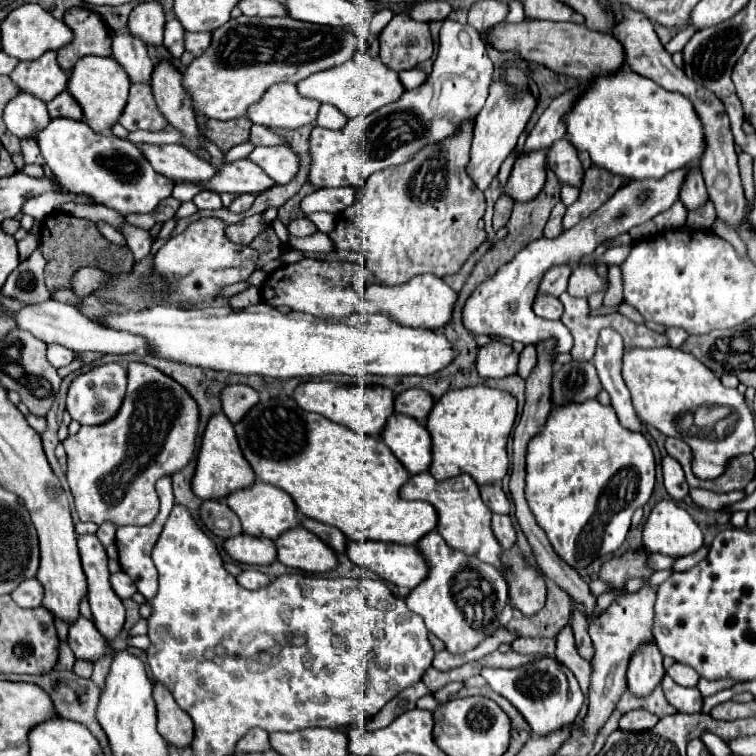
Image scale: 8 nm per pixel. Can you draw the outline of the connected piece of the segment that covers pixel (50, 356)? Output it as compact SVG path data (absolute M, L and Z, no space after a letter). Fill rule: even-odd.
M51 344L51 346L47 348L47 360L49 360L55 368L61 368L61 366L71 364L73 358L75 358L75 352L71 352L69 348L55 346L55 344Z

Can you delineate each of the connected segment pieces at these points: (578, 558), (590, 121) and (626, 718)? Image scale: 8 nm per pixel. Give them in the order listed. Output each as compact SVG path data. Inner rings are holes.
M587 400L583 404L567 404L563 408L555 408L551 410L549 418L547 418L547 424L545 428L541 430L539 436L535 436L531 442L529 442L529 452L527 452L527 488L525 488L525 494L527 494L527 502L529 502L529 508L533 512L533 516L537 518L539 526L545 530L551 546L555 548L555 552L569 564L573 566L575 570L583 570L587 568L595 558L599 556L605 556L605 554L613 554L615 550L621 548L621 544L625 542L625 536L629 532L629 524L631 524L631 516L637 508L641 508L653 494L653 486L655 486L655 456L653 456L653 450L649 446L649 440L641 434L635 434L635 432L629 432L625 430L619 420L617 420L617 414L611 406L603 406L599 404L597 400Z
M629 68L621 70L619 74L597 76L589 86L589 90L575 102L573 110L565 116L565 122L571 144L577 150L589 152L593 164L597 164L599 168L607 168L611 174L621 174L627 176L629 180L643 180L643 178L659 180L671 170L699 162L707 146L703 136L703 124L691 100L687 100L679 92L669 92L661 88L653 80L639 76Z
M629 710L621 716L619 728L621 730L649 730L659 722L659 718L647 710Z

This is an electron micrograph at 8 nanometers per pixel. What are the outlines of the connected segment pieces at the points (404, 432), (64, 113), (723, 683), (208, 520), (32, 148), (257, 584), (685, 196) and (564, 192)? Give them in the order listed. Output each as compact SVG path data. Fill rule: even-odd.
M393 414L381 432L381 440L395 454L395 458L407 468L409 474L421 474L431 464L431 436L411 416Z
M61 92L51 102L47 102L47 110L51 118L71 118L71 120L83 120L81 106L75 102L75 98L69 92Z
M699 680L699 684L697 684L697 688L699 688L699 692L703 694L703 696L711 696L711 694L715 694L715 692L719 692L719 690L725 690L725 688L731 688L735 682L733 680Z
M205 500L199 506L199 518L215 536L221 538L239 536L243 532L239 518L231 508L227 508L223 500Z
M21 140L21 154L25 158L25 164L39 164L45 166L45 160L39 152L39 146L35 140Z
M243 570L239 576L237 576L237 582L247 588L247 590L257 590L257 588L263 588L267 586L271 580L263 574L263 572L257 572L257 570Z
M695 168L687 174L687 178L683 182L683 188L681 188L681 198L679 200L691 212L699 210L699 208L703 208L703 204L707 204L709 194L705 190L705 182L703 182L701 172L695 172Z
M562 185L561 187L561 201L566 207L572 205L578 198L580 190L569 185Z

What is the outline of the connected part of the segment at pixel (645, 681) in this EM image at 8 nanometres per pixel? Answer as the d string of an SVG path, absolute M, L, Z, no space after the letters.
M643 644L635 656L629 660L627 668L627 682L629 690L635 696L649 696L655 686L659 686L665 670L663 670L663 656L655 644Z

